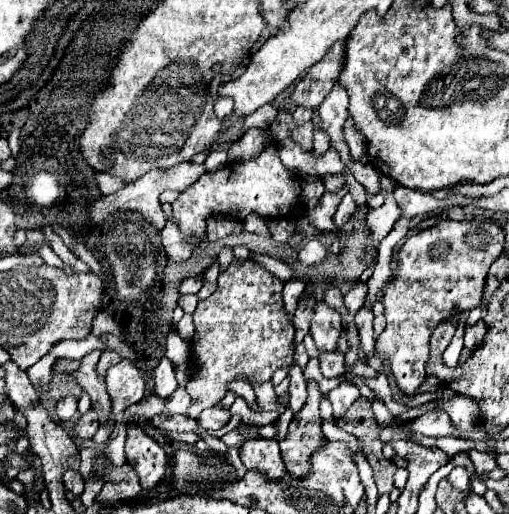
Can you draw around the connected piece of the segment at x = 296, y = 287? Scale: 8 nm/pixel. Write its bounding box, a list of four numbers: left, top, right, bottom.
[283,280,305,318]

